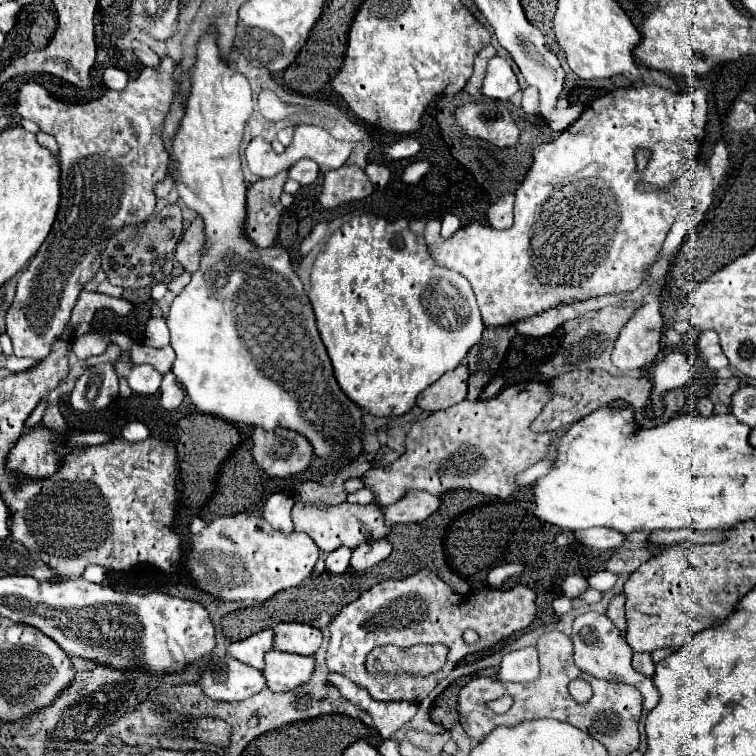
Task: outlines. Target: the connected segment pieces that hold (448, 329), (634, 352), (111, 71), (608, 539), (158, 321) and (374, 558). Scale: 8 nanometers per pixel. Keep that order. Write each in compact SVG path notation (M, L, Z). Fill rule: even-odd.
M374 212L353 216L327 240L311 270L309 300L341 390L375 416L409 412L427 386L461 364L485 330L467 278L435 266L425 240L411 234L406 218L388 220Z
M651 292L645 298L643 308L639 308L621 330L611 354L613 364L621 372L651 366L660 350L661 326L660 302L657 294Z
M107 68L105 74L103 74L103 80L105 84L111 88L111 90L123 90L123 86L127 86L127 80L129 80L129 74L121 68Z
M587 528L587 530L577 532L577 540L589 548L613 550L623 544L625 536L617 530L611 530L611 528Z
M151 318L145 330L145 344L153 348L163 348L169 344L169 328L165 318Z
M387 538L369 542L369 544L363 544L363 546L357 546L353 550L353 556L351 556L351 568L355 572L371 570L379 562L383 562L389 554L391 554L391 544L387 542Z

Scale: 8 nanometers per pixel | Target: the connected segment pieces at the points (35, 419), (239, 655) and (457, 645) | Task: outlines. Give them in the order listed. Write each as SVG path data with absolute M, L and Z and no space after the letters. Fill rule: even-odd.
M41 402L33 412L31 412L31 416L29 416L29 420L25 422L25 430L23 432L27 432L29 428L33 428L33 426L37 426L37 424L41 424L41 418L43 418L43 414L47 412L47 408L49 408L49 402Z
M261 630L251 638L239 640L229 644L227 654L239 662L245 662L257 670L263 670L265 666L265 654L273 650L273 630Z
M419 570L417 574L405 580L385 580L363 592L355 602L347 604L339 616L329 624L329 650L327 650L327 666L331 672L343 674L351 678L357 686L365 688L375 700L407 700L419 704L429 692L449 676L449 672L461 662L467 654L475 654L491 648L503 638L513 636L519 630L525 630L537 614L535 592L527 586L515 586L511 590L491 588L491 596L471 596L457 594L449 584L445 584L435 572ZM477 602L483 602L483 610L477 608ZM465 630L475 630L481 640L473 646L463 642ZM395 644L401 648L413 644L445 644L449 646L449 658L439 674L431 674L429 678L387 678L387 676L371 676L365 670L365 660L369 652L377 646Z

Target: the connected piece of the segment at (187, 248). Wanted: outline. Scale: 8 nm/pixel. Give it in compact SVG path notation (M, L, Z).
M199 218L195 222L191 222L191 226L185 230L183 238L177 244L177 254L175 258L183 264L183 268L187 272L195 272L199 268L199 252L203 248L205 236L203 236L203 222L199 222Z

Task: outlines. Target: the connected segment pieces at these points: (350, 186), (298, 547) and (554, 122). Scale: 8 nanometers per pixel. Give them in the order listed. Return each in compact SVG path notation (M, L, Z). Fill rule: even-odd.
M341 166L337 170L329 170L323 176L323 192L319 202L323 208L337 208L341 204L363 200L373 192L371 182L359 166Z
M251 512L215 518L199 536L191 536L191 542L193 550L183 558L189 576L195 580L197 588L221 600L263 602L281 590L299 586L323 556L319 546L307 538L307 534L293 532L287 536L271 528L265 518ZM211 562L231 562L231 566L235 566L235 570L231 570L231 578L219 578Z
M571 104L569 108L555 110L553 114L549 114L547 116L547 124L551 126L551 130L565 130L575 122L575 118L579 118L581 112L583 112L581 104Z

